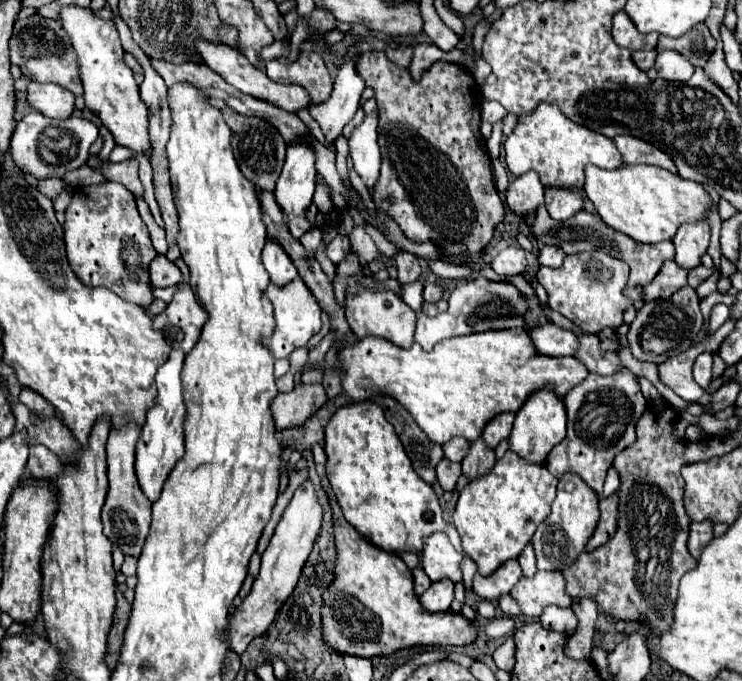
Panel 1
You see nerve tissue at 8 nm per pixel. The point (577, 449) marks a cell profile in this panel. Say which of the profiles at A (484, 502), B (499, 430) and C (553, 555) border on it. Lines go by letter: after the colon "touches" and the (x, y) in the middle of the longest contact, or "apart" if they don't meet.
A: touches (551, 472)
B: apart
C: touches (582, 481)

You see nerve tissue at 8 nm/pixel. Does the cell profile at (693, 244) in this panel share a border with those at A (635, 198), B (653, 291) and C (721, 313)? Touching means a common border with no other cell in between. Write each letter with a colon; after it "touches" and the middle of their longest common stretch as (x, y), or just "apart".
A: touches (684, 223)
B: touches (678, 265)
C: apart

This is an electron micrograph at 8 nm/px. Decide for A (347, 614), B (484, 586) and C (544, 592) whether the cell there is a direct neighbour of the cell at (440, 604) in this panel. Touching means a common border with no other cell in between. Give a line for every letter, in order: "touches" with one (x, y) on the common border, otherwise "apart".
A: touches (430, 611)
B: apart
C: apart

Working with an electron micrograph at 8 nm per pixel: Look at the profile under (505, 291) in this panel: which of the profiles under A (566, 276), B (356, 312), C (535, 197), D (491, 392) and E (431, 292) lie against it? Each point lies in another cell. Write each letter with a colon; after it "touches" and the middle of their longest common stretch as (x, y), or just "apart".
A: apart
B: touches (416, 316)
C: apart
D: touches (464, 335)
E: touches (423, 292)

